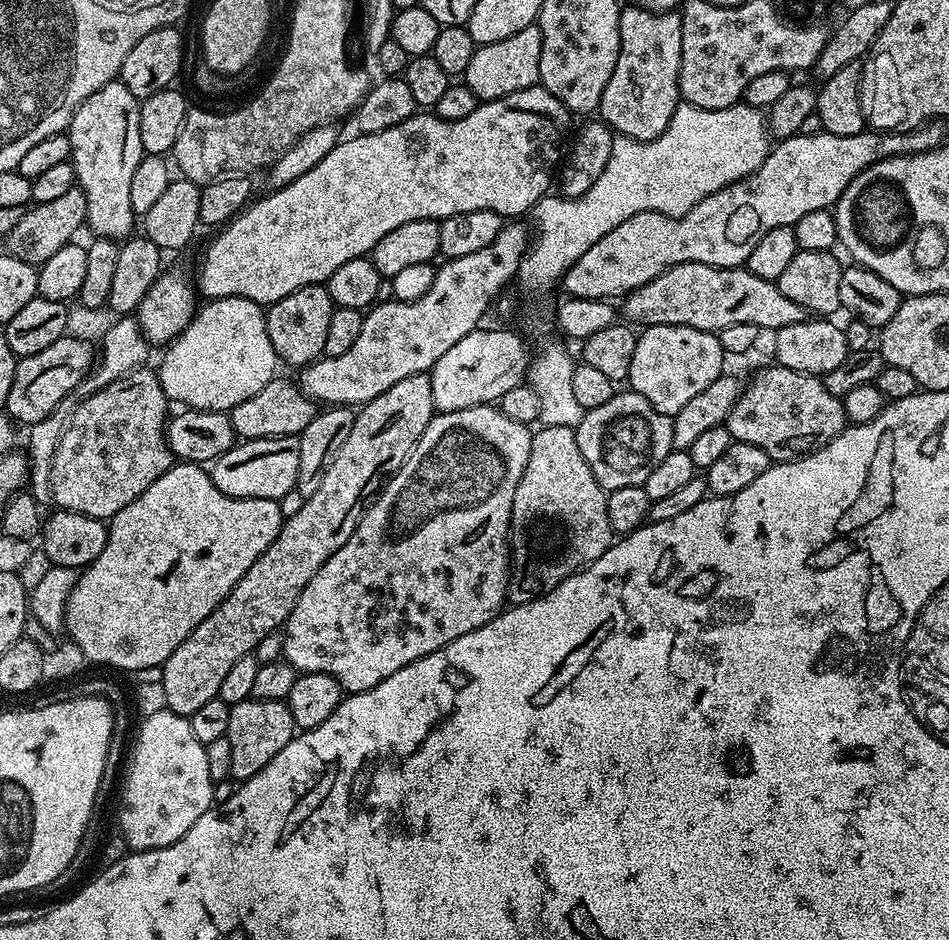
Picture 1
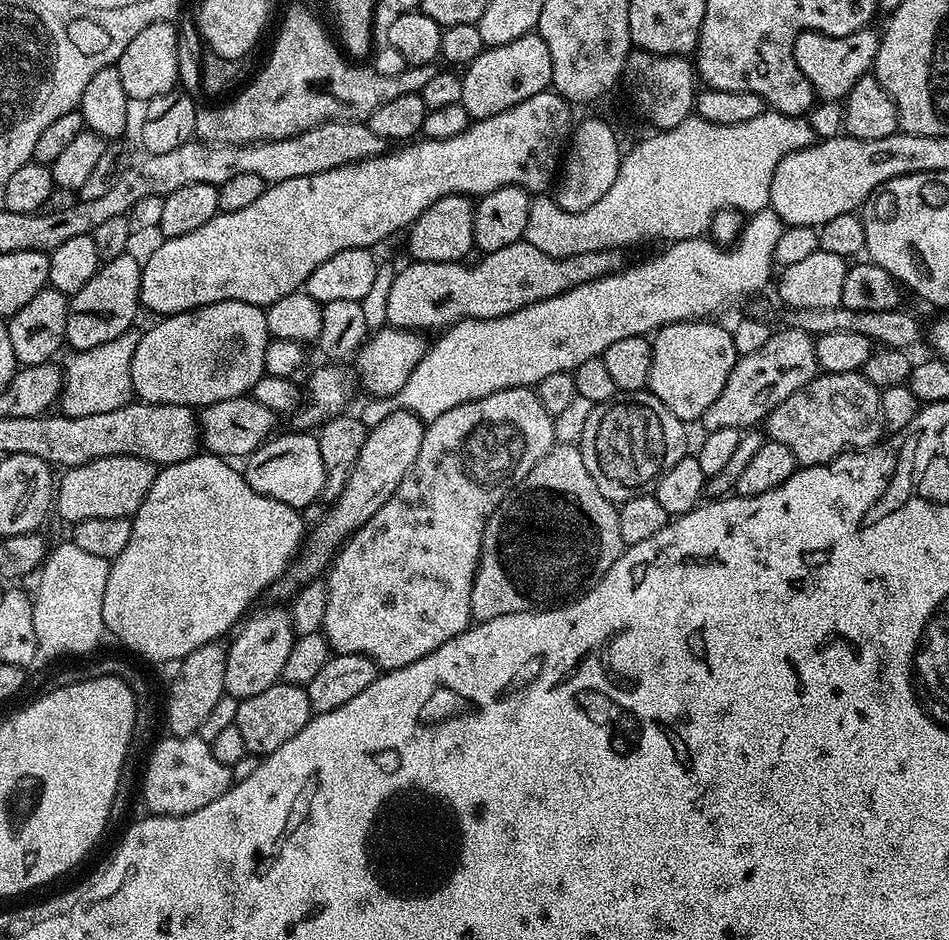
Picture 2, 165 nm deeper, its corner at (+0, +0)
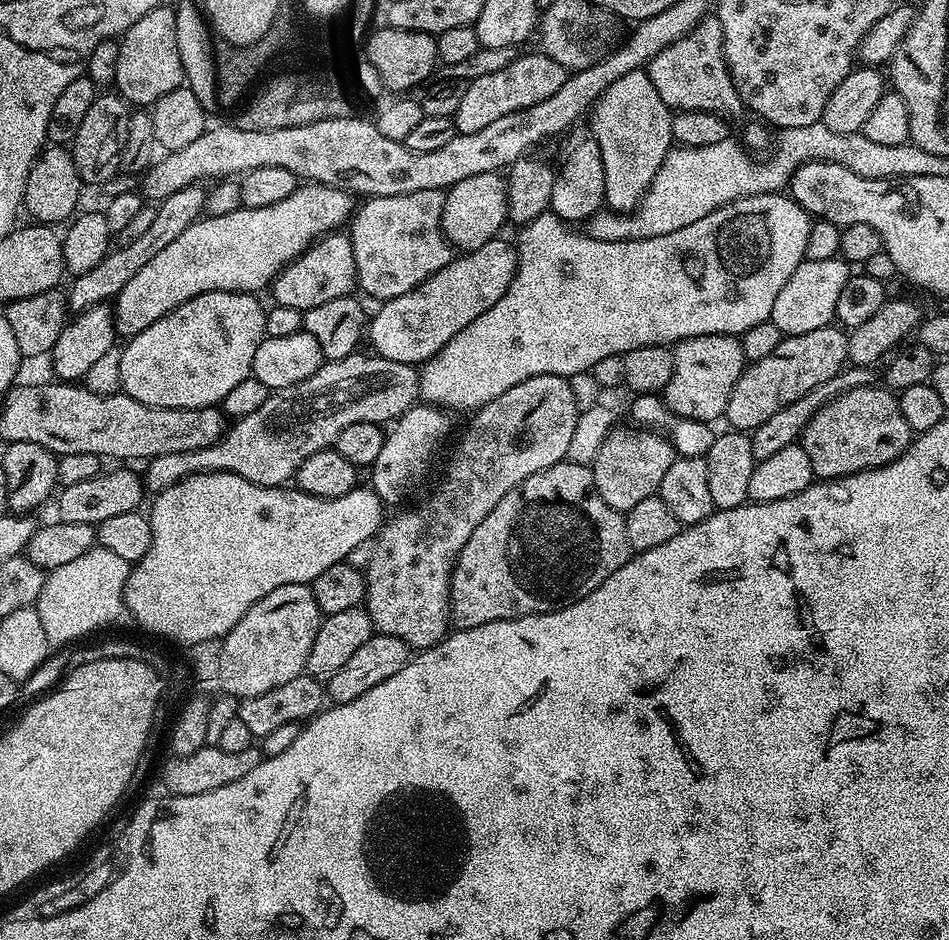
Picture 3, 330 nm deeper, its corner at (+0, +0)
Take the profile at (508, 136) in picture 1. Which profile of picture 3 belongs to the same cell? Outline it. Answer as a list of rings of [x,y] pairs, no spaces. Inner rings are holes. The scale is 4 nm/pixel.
[[[304,182],[294,194],[282,198],[282,202],[274,202],[274,206],[241,206],[230,214],[205,215],[196,220],[122,286],[114,301],[117,333],[124,338],[142,334],[146,326],[203,292],[260,294],[313,240],[349,223],[354,211],[352,200],[349,193],[337,188]]]

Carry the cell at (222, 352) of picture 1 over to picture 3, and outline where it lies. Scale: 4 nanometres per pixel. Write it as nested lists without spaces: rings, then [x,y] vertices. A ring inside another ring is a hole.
[[[203,292],[202,294],[198,294],[198,298],[190,298],[186,302],[182,302],[182,306],[170,310],[170,314],[158,318],[158,322],[146,326],[146,330],[142,330],[142,334],[131,337],[125,343],[128,345],[123,345],[121,351],[120,387],[124,395],[134,398],[151,408],[214,408],[223,405],[226,394],[230,394],[230,390],[234,390],[234,386],[238,386],[238,382],[242,382],[247,376],[252,375],[254,354],[265,338],[264,314],[266,308],[265,305],[260,305],[256,300],[259,299],[247,292]]]

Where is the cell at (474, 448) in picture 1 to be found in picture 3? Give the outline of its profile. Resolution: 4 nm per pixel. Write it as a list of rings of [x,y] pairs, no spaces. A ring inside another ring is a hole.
[[[535,376],[510,386],[506,394],[498,394],[490,402],[475,409],[468,429],[460,436],[460,445],[452,452],[440,485],[432,492],[429,500],[417,508],[408,508],[396,517],[385,519],[374,537],[372,561],[366,567],[366,611],[372,619],[373,629],[379,635],[402,638],[413,650],[433,648],[450,631],[450,594],[452,588],[452,565],[455,564],[462,546],[478,530],[478,522],[498,506],[498,502],[510,490],[514,490],[530,474],[546,470],[561,463],[570,450],[570,438],[581,411],[574,400],[568,380],[563,376]]]

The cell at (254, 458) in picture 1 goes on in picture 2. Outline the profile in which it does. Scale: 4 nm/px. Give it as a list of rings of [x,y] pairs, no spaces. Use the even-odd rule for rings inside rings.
[[[308,430],[281,431],[264,441],[246,457],[244,481],[258,494],[286,502],[286,506],[305,510],[324,494],[326,474],[322,466],[322,450],[318,450],[318,435]]]

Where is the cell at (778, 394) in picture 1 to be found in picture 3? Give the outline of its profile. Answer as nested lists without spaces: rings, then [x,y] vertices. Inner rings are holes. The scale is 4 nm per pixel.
[[[884,386],[876,387],[850,390],[822,406],[810,418],[802,443],[806,454],[810,454],[813,477],[836,480],[868,468],[881,468],[894,462],[911,446],[914,433],[902,416],[897,393]]]

